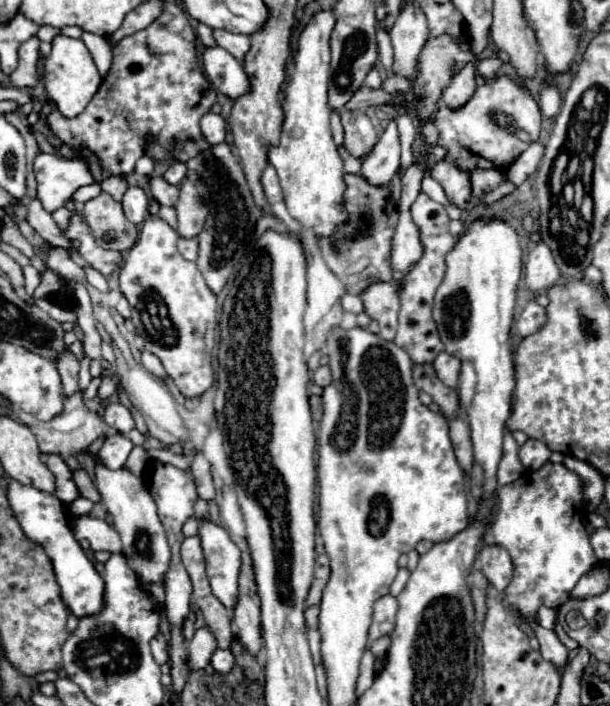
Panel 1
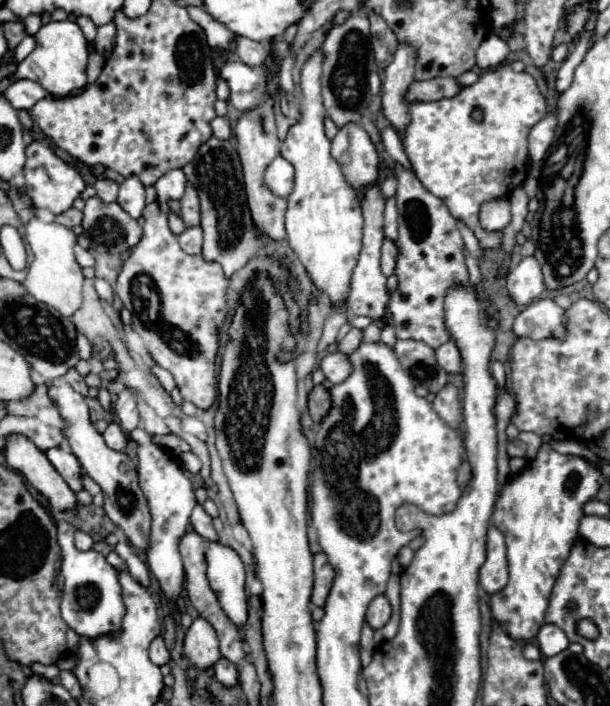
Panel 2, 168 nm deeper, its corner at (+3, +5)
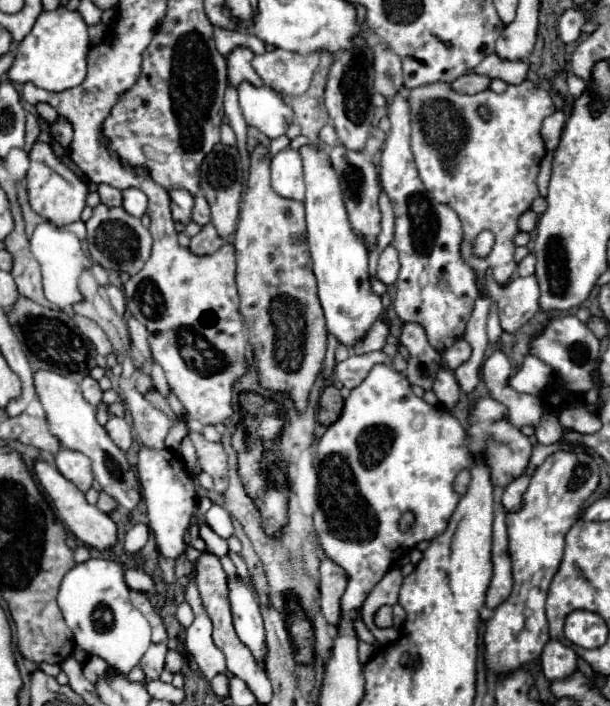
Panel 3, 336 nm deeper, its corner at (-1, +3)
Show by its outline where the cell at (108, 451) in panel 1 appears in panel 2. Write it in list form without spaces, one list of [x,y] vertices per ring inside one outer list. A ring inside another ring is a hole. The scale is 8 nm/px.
[[[109,423],[109,427],[107,427],[105,433],[103,433],[103,439],[105,439],[105,443],[107,443],[111,449],[115,449],[115,451],[123,451],[125,445],[127,445],[125,433],[123,433],[123,429],[121,429],[117,423]]]

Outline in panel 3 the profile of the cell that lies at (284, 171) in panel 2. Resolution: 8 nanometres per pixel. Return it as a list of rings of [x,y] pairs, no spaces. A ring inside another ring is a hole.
[[[283,149],[271,161],[271,185],[273,189],[287,199],[303,201],[305,183],[303,183],[303,165],[295,149]]]

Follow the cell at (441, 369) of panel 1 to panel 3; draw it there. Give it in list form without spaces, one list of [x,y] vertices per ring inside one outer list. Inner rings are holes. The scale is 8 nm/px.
[[[463,339],[455,341],[455,345],[451,345],[451,347],[443,353],[445,365],[447,365],[451,371],[455,371],[455,369],[457,369],[461,363],[465,363],[469,357],[471,357],[471,347],[469,347],[469,343],[463,341]]]

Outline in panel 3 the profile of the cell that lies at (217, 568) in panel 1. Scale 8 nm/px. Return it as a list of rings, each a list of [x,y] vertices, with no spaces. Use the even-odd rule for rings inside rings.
[[[239,575],[227,581],[229,587],[229,603],[233,613],[233,625],[239,639],[251,649],[259,665],[263,665],[263,649],[265,649],[265,631],[259,601],[253,595],[251,587]]]

